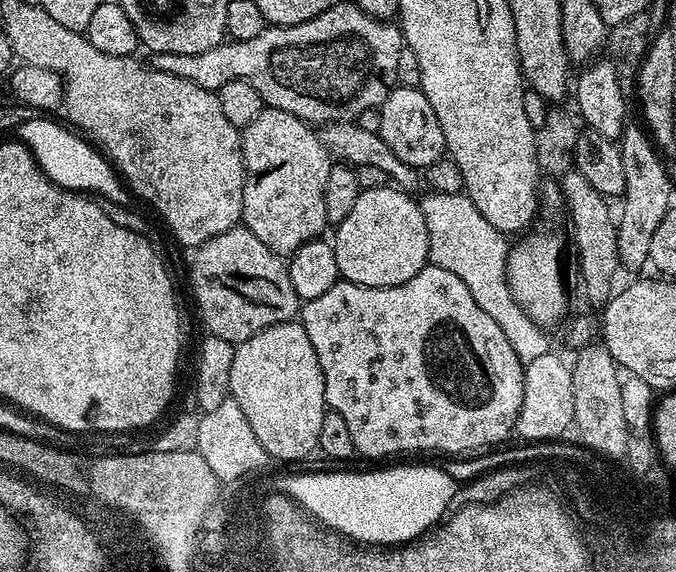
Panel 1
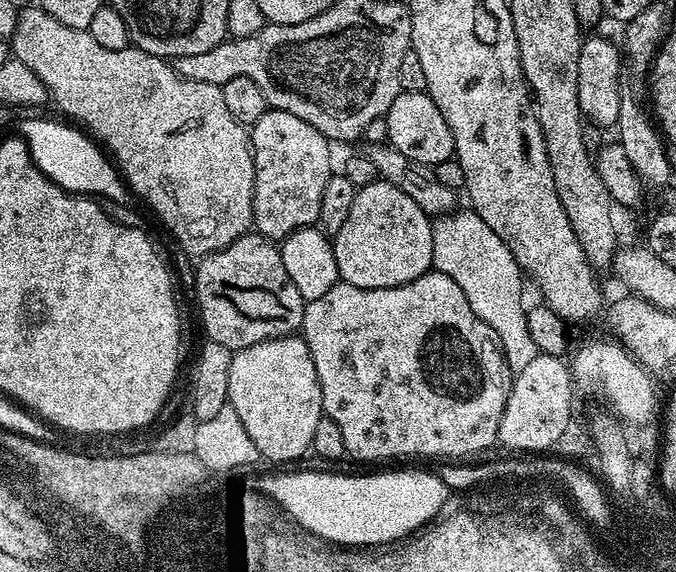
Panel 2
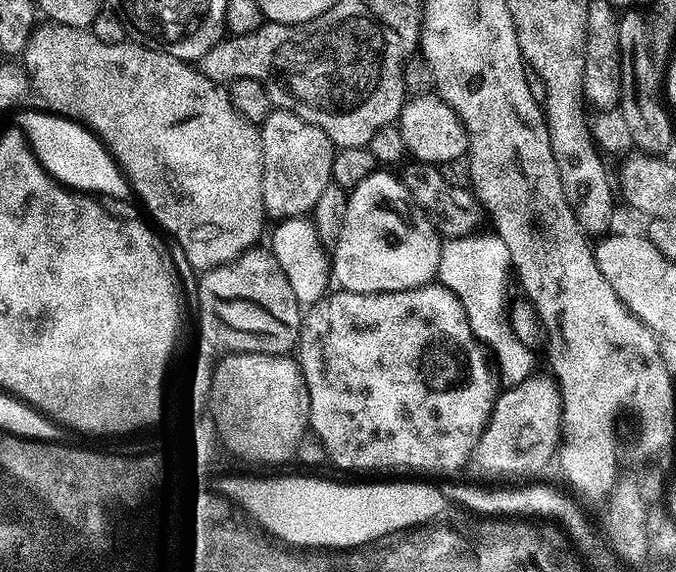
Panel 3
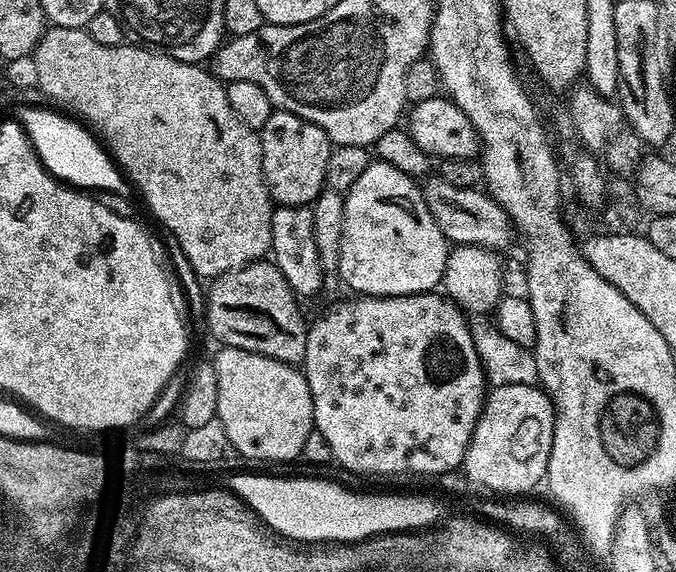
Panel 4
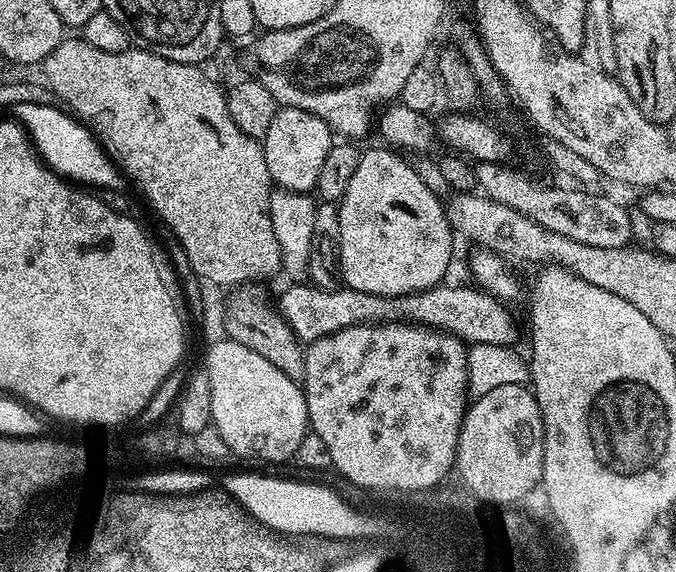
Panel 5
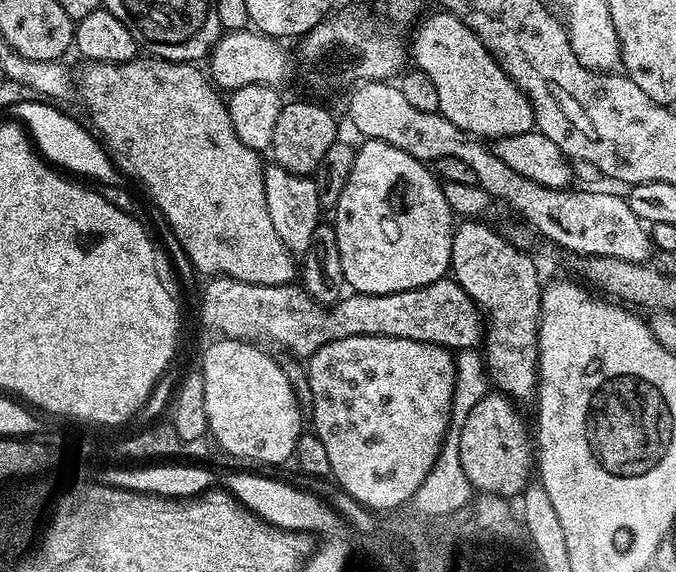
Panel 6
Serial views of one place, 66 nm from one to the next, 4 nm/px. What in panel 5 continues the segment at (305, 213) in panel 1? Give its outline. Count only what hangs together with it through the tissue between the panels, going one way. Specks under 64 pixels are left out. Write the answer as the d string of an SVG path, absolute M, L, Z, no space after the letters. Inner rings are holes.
M277 107L270 130L266 130L264 139L266 166L270 170L270 178L277 189L286 192L311 193L318 182L318 174L326 162L326 154L330 154L334 143L332 127L322 118L297 108Z

